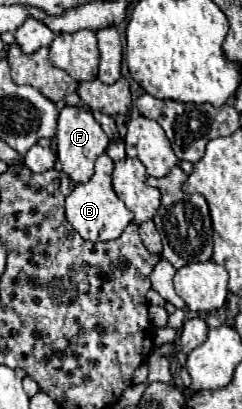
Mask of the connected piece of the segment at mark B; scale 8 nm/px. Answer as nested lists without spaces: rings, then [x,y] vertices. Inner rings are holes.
[[[106,154],[98,156],[92,178],[86,184],[76,184],[72,194],[66,198],[66,220],[84,240],[90,240],[90,242],[116,240],[134,218],[130,216],[130,210],[126,208],[126,204],[112,190],[112,180],[110,180],[112,170],[114,170],[112,158],[108,158]]]

